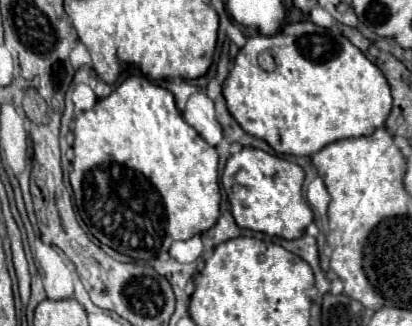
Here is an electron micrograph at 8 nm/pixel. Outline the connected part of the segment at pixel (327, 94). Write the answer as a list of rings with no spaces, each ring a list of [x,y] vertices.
[[[313,22],[287,24],[277,34],[247,38],[223,82],[223,98],[227,110],[247,134],[265,140],[277,154],[291,156],[313,156],[331,142],[367,136],[383,126],[391,112],[391,90],[381,70],[345,36],[323,30]]]

